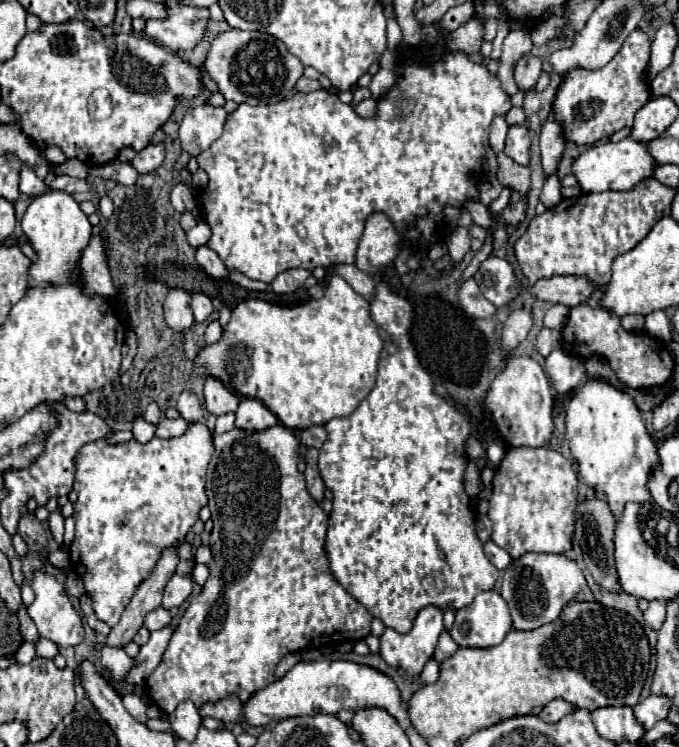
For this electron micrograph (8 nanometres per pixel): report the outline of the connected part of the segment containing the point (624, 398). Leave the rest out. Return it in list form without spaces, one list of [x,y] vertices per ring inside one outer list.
[[[587,379],[581,391],[577,391],[567,405],[567,439],[571,445],[571,453],[579,465],[579,475],[583,477],[583,483],[605,495],[605,501],[609,503],[615,519],[621,517],[625,503],[647,503],[651,499],[651,493],[647,491],[647,479],[651,471],[659,465],[657,445],[647,433],[645,423],[641,421],[641,411],[627,393],[617,391],[601,379]]]

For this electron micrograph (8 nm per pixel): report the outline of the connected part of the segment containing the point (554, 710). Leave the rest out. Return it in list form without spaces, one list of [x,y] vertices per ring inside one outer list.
[[[553,699],[543,711],[541,711],[541,719],[543,721],[547,721],[547,723],[555,723],[555,721],[559,721],[559,719],[563,719],[565,715],[569,715],[569,713],[573,713],[577,707],[573,705],[573,703],[567,703],[565,699]]]

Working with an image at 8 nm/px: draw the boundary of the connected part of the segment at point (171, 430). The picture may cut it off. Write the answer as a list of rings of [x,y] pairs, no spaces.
[[[181,417],[177,421],[175,419],[163,419],[163,421],[157,423],[157,433],[155,435],[161,437],[161,439],[179,437],[179,435],[183,435],[187,431],[187,427],[189,427],[189,423],[183,421]]]

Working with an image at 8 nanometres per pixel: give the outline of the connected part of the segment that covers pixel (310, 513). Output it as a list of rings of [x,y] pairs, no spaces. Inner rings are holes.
[[[283,425],[261,433],[231,429],[215,435],[215,453],[207,469],[207,507],[213,513],[211,575],[203,591],[191,599],[163,661],[147,679],[149,695],[165,713],[173,713],[181,701],[193,701],[199,709],[231,693],[239,695],[241,703],[247,703],[255,691],[275,681],[275,667],[287,653],[339,641],[359,641],[369,635],[373,615],[355,601],[329,571],[323,549],[327,513],[307,493],[297,461],[299,439],[295,431]]]

